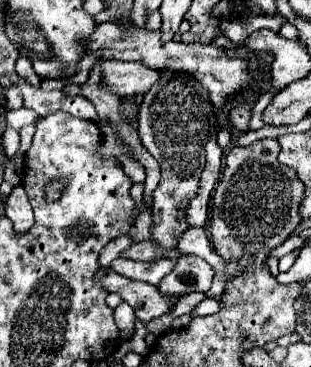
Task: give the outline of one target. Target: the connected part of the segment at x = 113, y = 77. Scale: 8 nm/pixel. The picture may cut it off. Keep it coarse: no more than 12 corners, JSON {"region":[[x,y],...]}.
{"region":[[108,60],[102,78],[112,94],[138,96],[162,74],[138,62]]}

